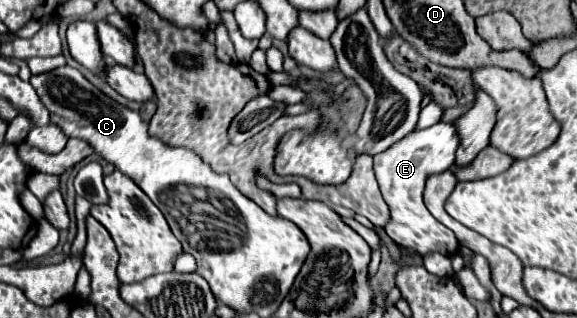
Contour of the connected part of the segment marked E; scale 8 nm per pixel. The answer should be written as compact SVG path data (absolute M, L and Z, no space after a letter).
M438 122L426 130L414 130L400 142L392 144L386 152L374 156L374 172L380 184L380 192L390 208L390 220L384 226L386 234L406 248L416 250L418 254L426 256L430 252L440 254L454 254L460 244L452 230L440 224L424 206L422 192L424 182L430 174L438 174L448 170L454 164L454 154L458 150L458 132L454 124Z

